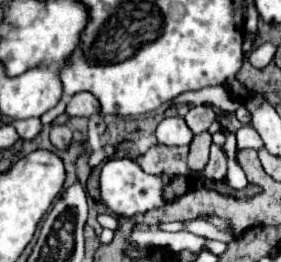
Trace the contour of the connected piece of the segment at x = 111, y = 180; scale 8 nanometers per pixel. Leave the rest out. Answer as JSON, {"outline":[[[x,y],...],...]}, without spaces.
{"outline":[[[108,159],[100,173],[100,195],[102,203],[108,207],[112,215],[120,217],[132,217],[132,215],[144,215],[150,209],[162,207],[162,187],[166,185],[164,175],[146,175],[134,161],[130,159]]]}

